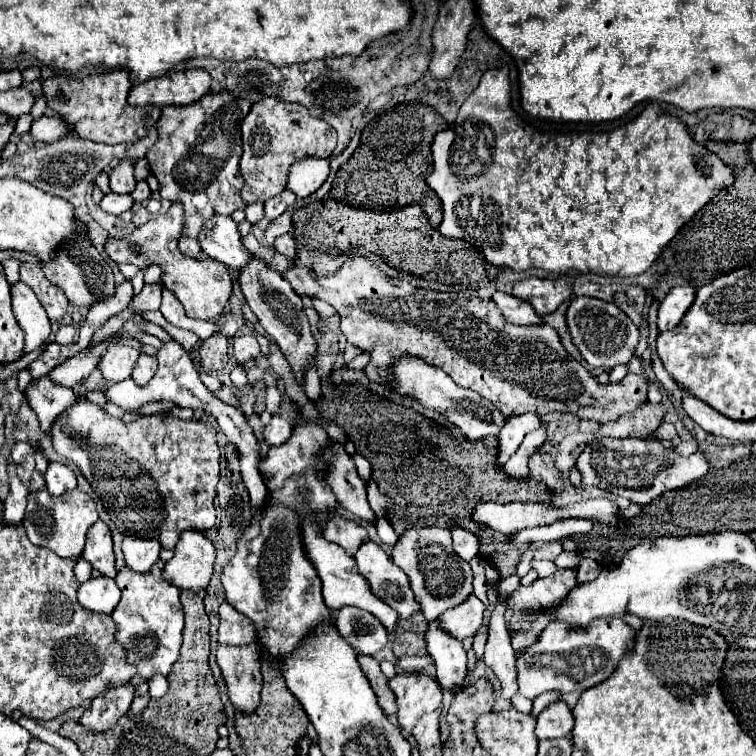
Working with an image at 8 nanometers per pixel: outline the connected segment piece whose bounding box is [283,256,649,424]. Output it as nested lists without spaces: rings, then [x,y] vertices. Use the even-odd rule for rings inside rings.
[[[357,256],[357,258],[347,260],[347,262],[345,262],[333,276],[329,276],[329,278],[321,278],[321,276],[317,276],[315,272],[311,272],[311,270],[305,268],[305,266],[291,266],[289,270],[283,272],[283,278],[291,284],[291,288],[293,288],[299,296],[311,296],[311,298],[325,300],[325,302],[329,302],[329,304],[337,310],[337,314],[341,316],[341,332],[345,334],[347,342],[353,344],[353,346],[357,346],[357,348],[361,348],[361,350],[369,350],[369,352],[371,352],[371,362],[369,362],[367,368],[365,368],[365,374],[369,376],[371,382],[389,384],[389,382],[393,380],[393,376],[391,376],[391,366],[393,366],[393,362],[395,362],[397,358],[403,358],[403,356],[413,356],[413,358],[421,358],[423,362],[427,362],[427,364],[431,364],[431,366],[441,368],[441,370],[443,370],[445,374],[449,374],[459,386],[471,388],[471,390],[475,390],[477,394],[481,394],[483,398],[491,400],[491,402],[495,404],[495,408],[501,410],[501,414],[503,414],[505,418],[519,416],[519,414],[525,414],[525,412],[535,412],[535,414],[539,414],[539,416],[545,416],[545,414],[549,414],[549,412],[573,412],[573,414],[579,414],[581,418],[591,418],[591,420],[597,420],[599,424],[603,424],[603,422],[611,422],[611,418],[619,418],[619,414],[625,414],[627,410],[633,410],[635,406],[639,406],[639,402],[645,402],[645,400],[647,400],[647,386],[649,386],[649,382],[647,382],[641,374],[629,372],[629,374],[627,374],[621,382],[617,382],[617,384],[607,384],[607,386],[599,384],[597,378],[595,378],[581,362],[577,362],[573,356],[567,354],[567,350],[563,348],[561,338],[559,338],[559,334],[557,334],[557,330],[555,330],[553,326],[549,326],[549,324],[543,324],[543,326],[515,326],[515,324],[509,324],[509,322],[503,320],[501,310],[497,308],[497,304],[495,304],[491,298],[475,298],[475,296],[469,296],[469,294],[463,294],[463,292],[435,292],[435,290],[417,288],[417,286],[413,286],[411,282],[397,280],[397,278],[391,278],[391,276],[383,274],[383,272],[381,272],[371,260],[367,260],[365,256]]]

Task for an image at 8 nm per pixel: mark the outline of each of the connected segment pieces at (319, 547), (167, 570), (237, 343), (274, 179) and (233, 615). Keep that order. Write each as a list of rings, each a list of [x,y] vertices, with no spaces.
[[[307,520],[303,524],[303,544],[305,544],[305,550],[307,550],[307,556],[311,558],[311,562],[315,564],[317,572],[319,572],[319,578],[323,582],[323,598],[325,598],[325,604],[329,610],[339,610],[343,606],[357,606],[357,608],[363,608],[367,612],[371,612],[383,626],[389,634],[393,634],[399,626],[399,614],[387,606],[381,598],[377,598],[371,588],[369,588],[369,582],[363,574],[359,574],[357,570],[357,564],[355,564],[355,558],[349,556],[341,546],[335,546],[333,542],[327,542],[321,534],[321,528],[317,526],[315,520]]]
[[[181,532],[173,552],[175,556],[163,568],[163,578],[181,590],[197,592],[207,588],[213,574],[215,548],[205,532]]]
[[[235,336],[233,338],[233,354],[237,362],[247,362],[251,360],[259,360],[261,358],[261,350],[259,344],[255,340],[255,336]]]
[[[265,96],[253,104],[251,112],[245,116],[241,124],[243,134],[243,156],[239,162],[239,172],[245,180],[241,188],[241,198],[251,202],[265,202],[285,190],[287,174],[293,162],[301,160],[303,156],[331,156],[337,146],[335,130],[319,120],[313,118],[305,106],[301,104],[287,104],[275,96]]]
[[[223,602],[219,606],[219,642],[231,642],[233,646],[245,646],[257,640],[257,630],[255,624],[243,616],[241,612],[237,612],[233,606],[229,606],[229,602]]]

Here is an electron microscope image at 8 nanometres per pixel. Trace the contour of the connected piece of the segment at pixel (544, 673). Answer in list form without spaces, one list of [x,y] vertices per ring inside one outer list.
[[[595,618],[587,626],[571,626],[567,622],[551,622],[543,634],[541,642],[533,644],[525,654],[517,658],[517,678],[521,694],[529,700],[535,696],[557,690],[561,694],[587,690],[613,674],[619,660],[633,650],[635,630],[621,618]]]

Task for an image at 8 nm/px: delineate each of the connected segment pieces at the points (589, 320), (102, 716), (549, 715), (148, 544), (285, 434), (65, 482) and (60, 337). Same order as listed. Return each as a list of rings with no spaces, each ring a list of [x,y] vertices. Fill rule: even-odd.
[[[585,296],[575,298],[567,310],[567,324],[575,346],[593,368],[613,370],[619,364],[627,364],[635,356],[635,348],[639,344],[639,330],[631,322],[631,318],[615,304]]]
[[[129,682],[117,688],[109,688],[93,698],[91,706],[85,710],[79,724],[87,726],[89,730],[107,730],[107,726],[113,726],[121,716],[127,714],[133,698],[135,686]]]
[[[559,700],[545,708],[537,716],[537,726],[535,726],[535,736],[539,740],[543,738],[563,738],[569,736],[573,730],[573,712],[571,708]]]
[[[123,538],[123,554],[125,554],[125,564],[131,566],[135,572],[147,572],[153,562],[159,558],[161,544],[153,540],[143,540],[143,538]]]
[[[273,414],[271,422],[267,426],[263,426],[263,440],[269,446],[281,446],[283,442],[289,440],[291,432],[293,432],[293,426],[279,414]]]
[[[51,462],[47,472],[45,472],[45,488],[49,494],[53,496],[59,496],[63,492],[69,492],[77,486],[77,480],[75,480],[75,474],[71,468],[63,466],[63,464],[57,464],[57,462]]]
[[[61,326],[59,332],[57,332],[55,342],[59,342],[59,344],[71,344],[71,342],[75,342],[75,328],[73,326]]]

